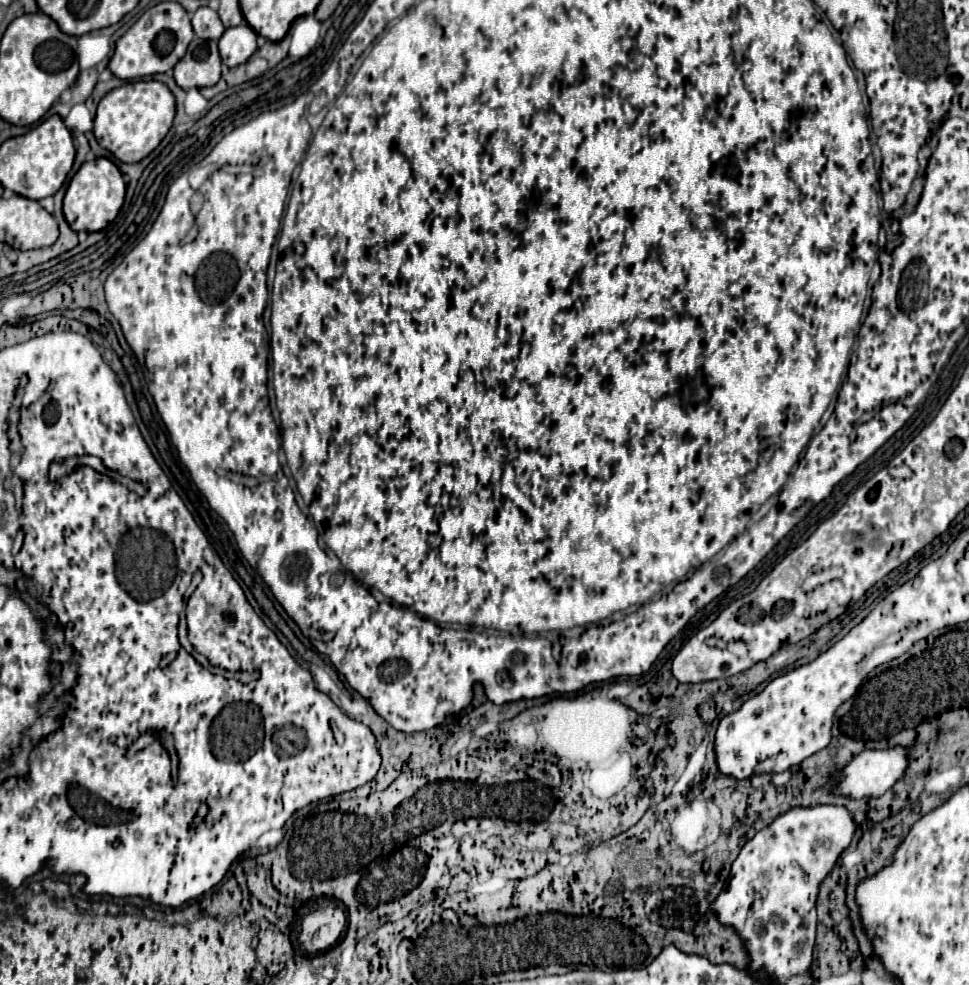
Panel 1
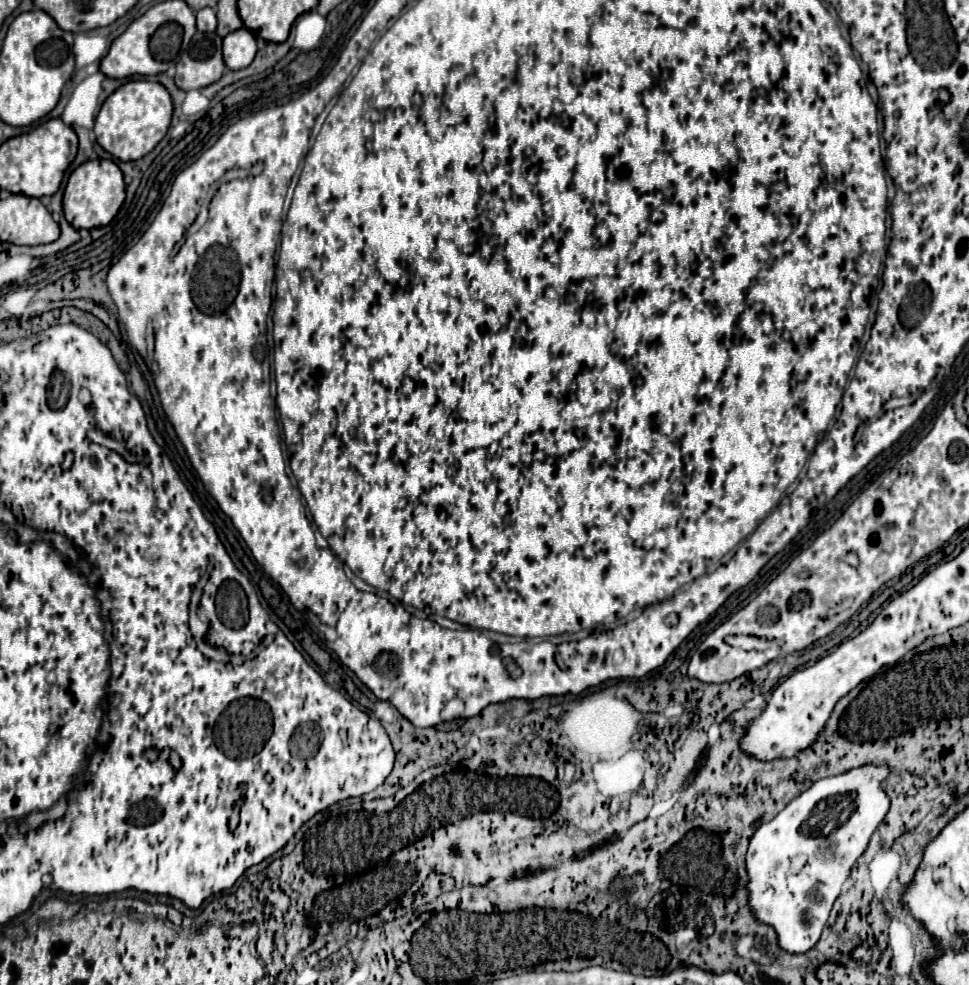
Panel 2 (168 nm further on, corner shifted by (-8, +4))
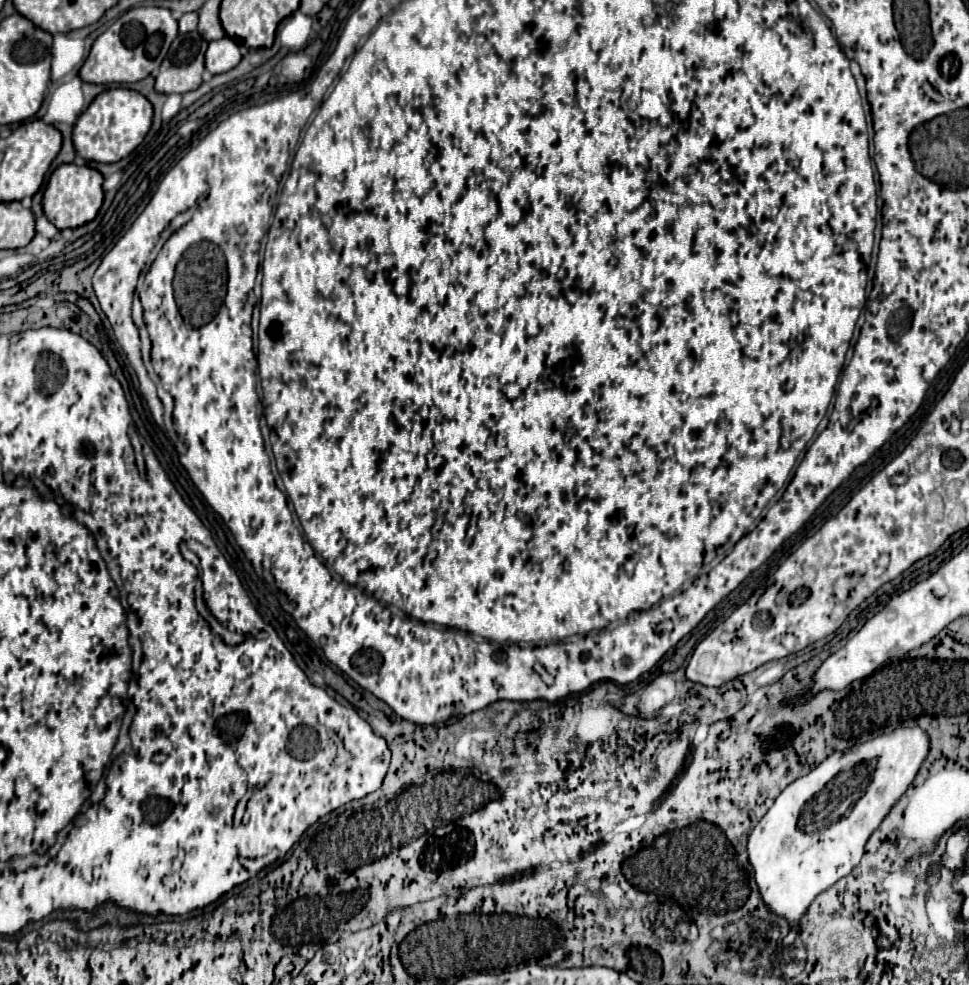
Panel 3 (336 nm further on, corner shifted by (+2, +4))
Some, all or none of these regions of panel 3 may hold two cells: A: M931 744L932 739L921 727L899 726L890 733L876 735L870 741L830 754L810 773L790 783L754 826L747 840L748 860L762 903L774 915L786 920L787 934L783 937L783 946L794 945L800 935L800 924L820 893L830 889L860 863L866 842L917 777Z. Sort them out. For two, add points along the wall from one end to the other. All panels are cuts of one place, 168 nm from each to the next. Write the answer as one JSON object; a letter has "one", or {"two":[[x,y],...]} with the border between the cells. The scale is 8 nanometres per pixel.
{"A":"one"}

